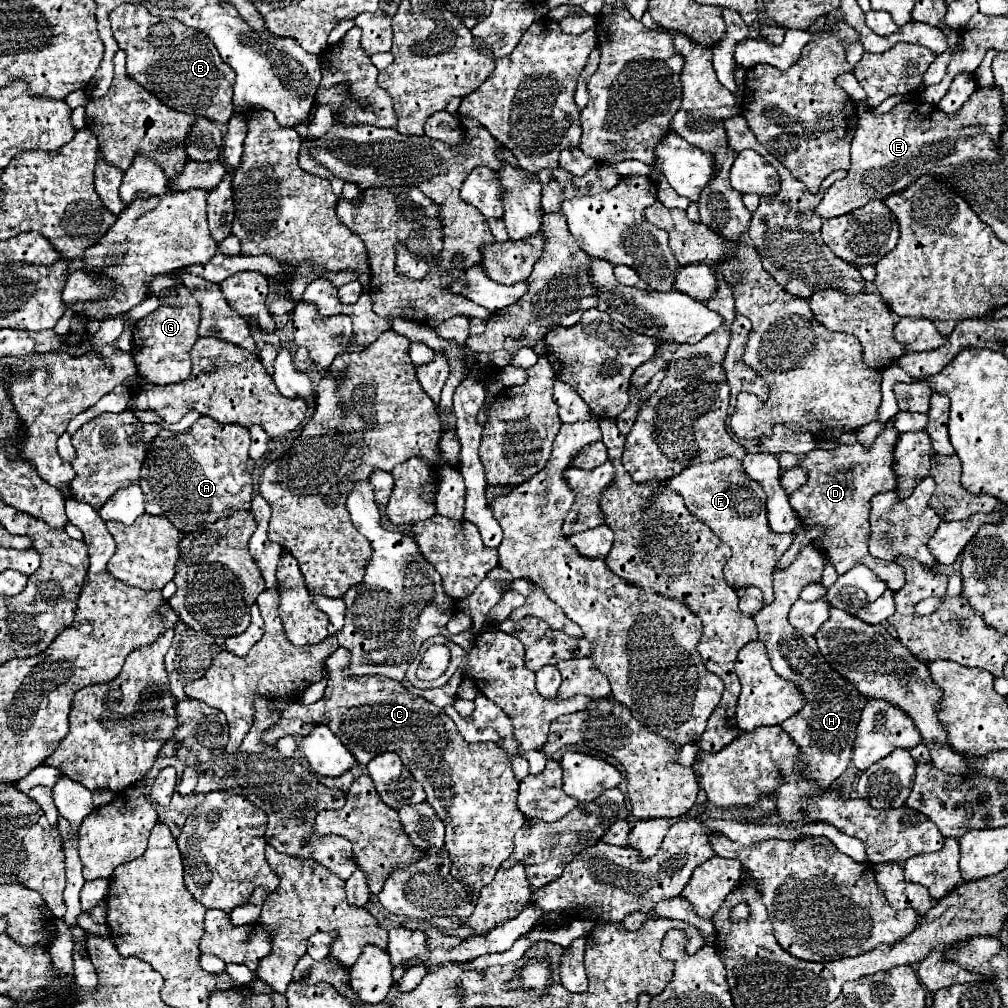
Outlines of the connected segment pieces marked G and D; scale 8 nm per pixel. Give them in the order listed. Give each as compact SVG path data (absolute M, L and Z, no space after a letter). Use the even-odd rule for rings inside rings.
M157 276L149 284L149 294L161 300L161 306L149 316L141 318L133 328L133 346L131 356L137 364L137 372L151 384L177 384L191 374L189 350L197 340L201 308L191 292L177 282L175 276Z
M885 422L885 428L881 434L873 440L871 448L865 448L863 444L837 444L831 450L813 448L807 454L779 454L781 470L787 468L805 468L807 470L807 482L797 488L793 494L789 494L789 504L797 512L801 526L821 526L825 528L825 536L813 540L813 544L827 556L827 560L833 564L837 574L845 574L855 564L865 564L869 570L873 570L881 580L885 580L893 592L897 592L905 584L903 568L895 562L883 562L879 558L873 558L867 552L867 540L869 540L869 510L871 510L871 498L881 492L895 490L899 480L895 474L895 460L893 460L893 448L899 440L899 434L893 428L893 422Z

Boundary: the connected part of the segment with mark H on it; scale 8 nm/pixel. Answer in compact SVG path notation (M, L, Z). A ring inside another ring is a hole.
M807 544L797 554L797 560L783 570L773 572L773 590L775 600L769 606L763 606L759 612L753 614L753 620L759 630L759 640L767 648L767 656L771 660L773 670L787 682L795 684L805 696L805 706L797 716L791 716L781 724L781 728L799 744L803 752L803 776L817 780L819 788L829 788L847 768L853 754L853 742L855 742L855 730L861 714L861 694L853 684L845 682L843 676L839 676L837 670L831 668L831 664L823 658L823 654L817 648L817 642L813 636L797 632L789 620L787 612L791 604L799 598L799 592L809 582L819 582L823 574L823 554L813 548L813 544Z

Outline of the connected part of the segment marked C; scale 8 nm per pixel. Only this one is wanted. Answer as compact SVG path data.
M337 648L325 660L329 680L323 698L309 706L295 702L289 708L285 708L277 724L271 724L271 728L267 728L261 734L263 744L275 746L275 742L283 736L305 736L309 734L311 726L325 724L333 730L335 736L341 738L341 742L349 748L349 752L355 756L357 764L361 766L371 762L381 752L397 752L405 768L415 776L417 782L423 784L427 802L435 808L437 816L445 824L445 850L451 856L451 874L463 880L467 888L473 892L473 898L477 898L479 890L493 880L495 872L513 852L513 836L525 824L525 814L519 812L515 804L519 782L511 770L505 750L495 746L495 742L477 742L477 744L465 742L463 736L457 732L453 720L439 706L431 704L429 700L423 700L421 696L409 694L403 688L403 684L397 680L381 678L381 676L365 676L365 678L349 676L349 672L345 672L347 666L349 666L349 652L345 648Z

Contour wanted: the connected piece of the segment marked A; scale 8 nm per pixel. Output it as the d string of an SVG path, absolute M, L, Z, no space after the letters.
M201 416L185 434L161 430L155 436L153 444L149 446L139 478L139 486L145 494L145 508L147 508L145 512L165 516L177 530L187 534L201 530L209 522L227 518L235 510L249 510L253 498L253 480L251 474L245 470L247 460L249 460L249 430L241 428L239 424L221 424L209 416Z

